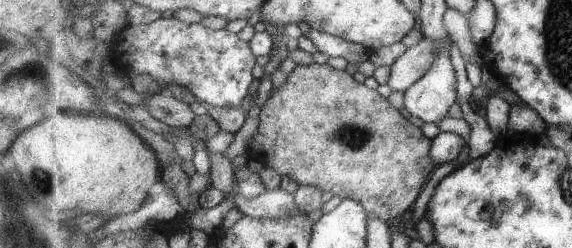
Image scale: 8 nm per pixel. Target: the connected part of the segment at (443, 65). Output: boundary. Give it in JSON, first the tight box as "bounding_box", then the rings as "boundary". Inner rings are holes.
{"bounding_box":[403,49,457,124],"boundary":[[[447,49],[439,51],[429,73],[404,93],[403,107],[425,123],[439,124],[457,102],[457,73]]]}

